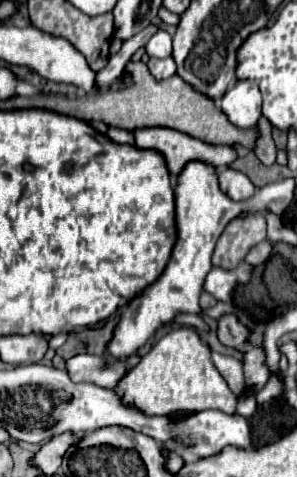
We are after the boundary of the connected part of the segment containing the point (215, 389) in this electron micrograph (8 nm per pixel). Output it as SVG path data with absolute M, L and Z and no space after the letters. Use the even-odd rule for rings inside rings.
M174 329L166 333L138 365L126 371L116 383L114 391L120 393L122 403L146 415L168 415L174 411L202 411L220 409L228 415L236 413L236 395L222 379L210 359L210 349L204 345L194 329Z

